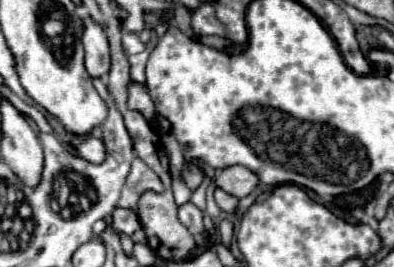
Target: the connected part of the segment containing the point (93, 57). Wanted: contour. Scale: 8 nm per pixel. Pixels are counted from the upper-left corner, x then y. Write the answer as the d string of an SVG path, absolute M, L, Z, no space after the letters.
M82 18L84 32L82 32L82 44L84 44L84 62L90 76L104 76L110 70L110 50L108 40L100 24L96 24L92 18Z

